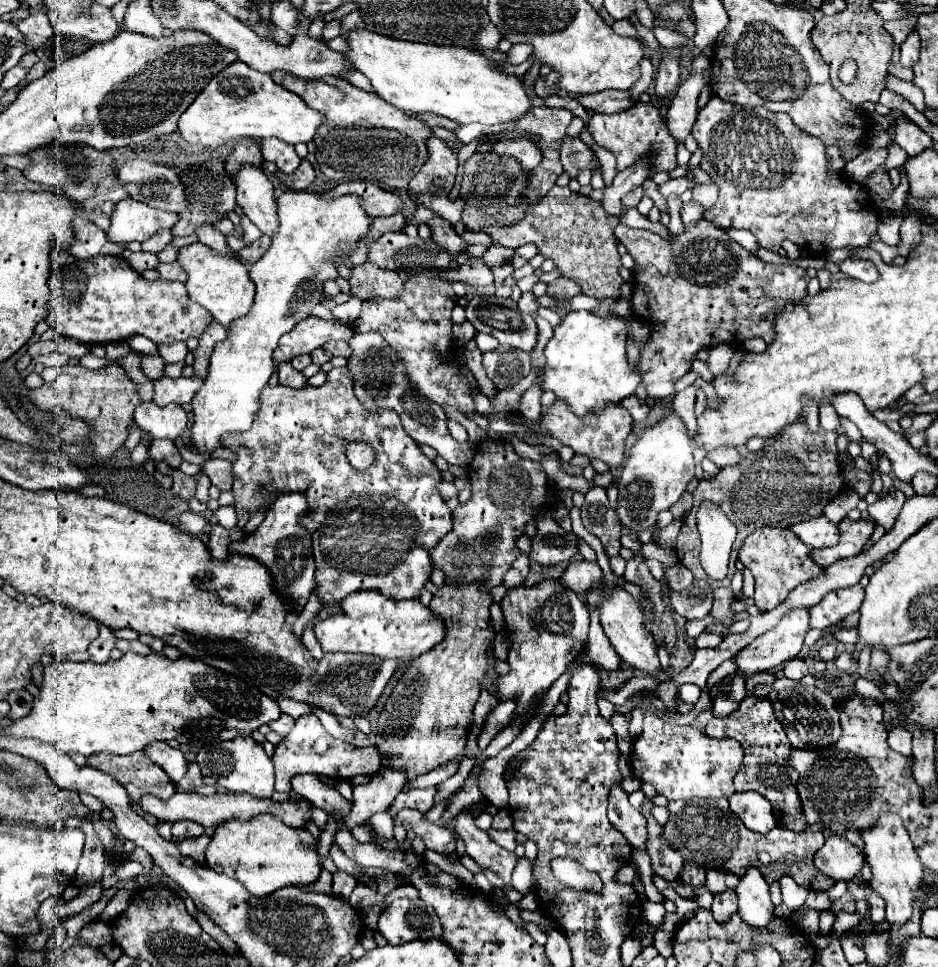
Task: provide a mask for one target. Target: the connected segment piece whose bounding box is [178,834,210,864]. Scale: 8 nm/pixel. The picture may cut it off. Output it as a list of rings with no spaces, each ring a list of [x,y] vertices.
[[[202,834],[202,836],[198,836],[198,838],[186,838],[186,840],[182,840],[182,842],[178,844],[178,848],[180,848],[182,854],[192,856],[198,864],[206,864],[206,862],[204,862],[204,850],[206,850],[206,844],[208,844],[208,842],[210,842],[210,836],[208,836],[208,834]]]

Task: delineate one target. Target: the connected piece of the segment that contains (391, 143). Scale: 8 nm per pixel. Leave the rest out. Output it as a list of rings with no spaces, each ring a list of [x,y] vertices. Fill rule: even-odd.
[[[276,70],[272,80],[298,94],[308,108],[324,114],[324,122],[314,134],[316,162],[322,174],[332,182],[366,180],[380,182],[390,190],[406,190],[410,178],[428,158],[426,138],[432,130],[422,120],[410,120],[402,110],[386,104],[380,96],[368,94],[348,80],[302,80],[294,74]]]

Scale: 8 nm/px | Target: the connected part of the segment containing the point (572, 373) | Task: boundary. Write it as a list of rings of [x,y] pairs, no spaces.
[[[586,310],[568,312],[544,348],[546,364],[540,374],[542,392],[554,392],[554,396],[564,400],[580,418],[600,414],[608,402],[620,402],[632,396],[642,378],[638,370],[628,364],[626,332],[626,322],[618,316],[600,318]]]

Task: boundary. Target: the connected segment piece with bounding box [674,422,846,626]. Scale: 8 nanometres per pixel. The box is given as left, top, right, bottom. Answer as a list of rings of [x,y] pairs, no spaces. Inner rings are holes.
[[[802,422],[802,424],[794,424],[786,428],[786,432],[782,432],[782,436],[776,436],[774,440],[766,440],[760,452],[750,454],[748,458],[742,458],[740,464],[720,470],[710,480],[700,480],[698,488],[694,490],[694,506],[682,524],[682,530],[674,542],[674,550],[678,554],[678,560],[694,574],[694,578],[704,578],[710,582],[714,590],[714,608],[710,610],[710,616],[714,620],[726,626],[732,624],[732,616],[734,616],[732,602],[736,600],[736,596],[730,588],[730,580],[736,572],[734,564],[736,564],[738,548],[742,546],[746,534],[762,526],[790,528],[790,524],[820,516],[824,512],[824,506],[846,490],[846,482],[844,482],[844,476],[840,476],[840,472],[842,470],[840,470],[834,438],[828,434],[812,434],[806,422]],[[702,500],[710,500],[716,506],[720,506],[722,512],[738,528],[738,536],[730,554],[730,572],[728,572],[728,578],[720,582],[714,582],[706,576],[706,572],[700,572],[700,564],[698,564],[700,550],[698,550],[698,530],[696,530],[694,516]]]

